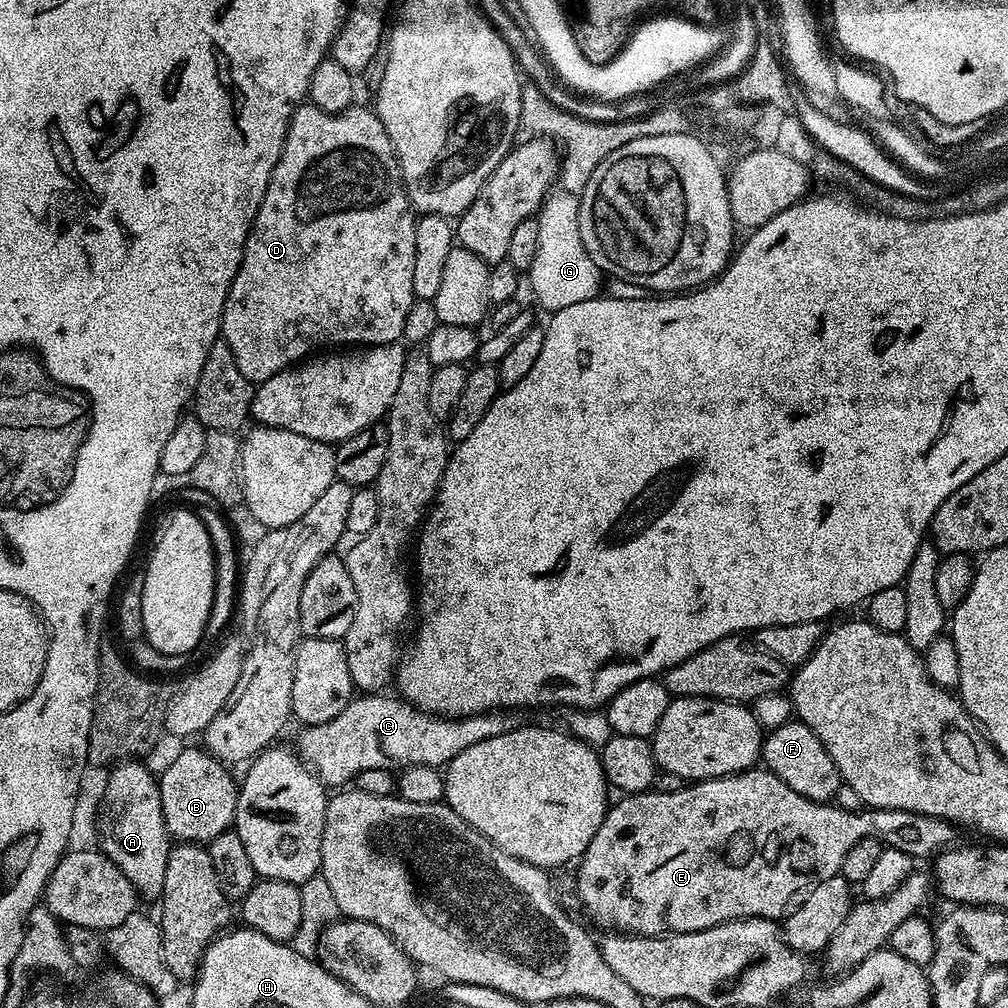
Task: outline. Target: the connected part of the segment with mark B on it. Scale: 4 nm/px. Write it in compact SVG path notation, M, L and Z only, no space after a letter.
M197 746L178 753L165 766L164 773L159 773L162 818L173 841L207 842L235 825L238 780L228 772L229 765Z

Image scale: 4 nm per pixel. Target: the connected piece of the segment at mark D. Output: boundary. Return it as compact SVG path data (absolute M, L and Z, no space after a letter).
M311 102L301 104L292 115L292 125L284 139L278 166L274 166L266 194L262 198L262 206L258 206L258 214L246 238L240 269L230 286L222 314L220 334L230 346L230 354L234 354L234 362L238 362L238 370L242 370L242 374L246 374L246 378L258 386L266 378L274 378L274 374L282 369L291 368L311 357L317 350L397 343L408 324L408 311L414 305L414 230L417 219L417 213L404 188L394 146L371 107L353 106L344 112L327 112Z

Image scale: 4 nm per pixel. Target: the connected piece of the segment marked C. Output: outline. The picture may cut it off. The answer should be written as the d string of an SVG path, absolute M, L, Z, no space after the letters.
M360 694L351 700L330 722L301 727L295 747L298 755L326 786L348 786L362 770L400 770L409 764L425 764L431 768L447 766L462 750L486 738L512 732L521 727L517 713L512 710L480 712L476 716L445 718L415 708L399 695Z

